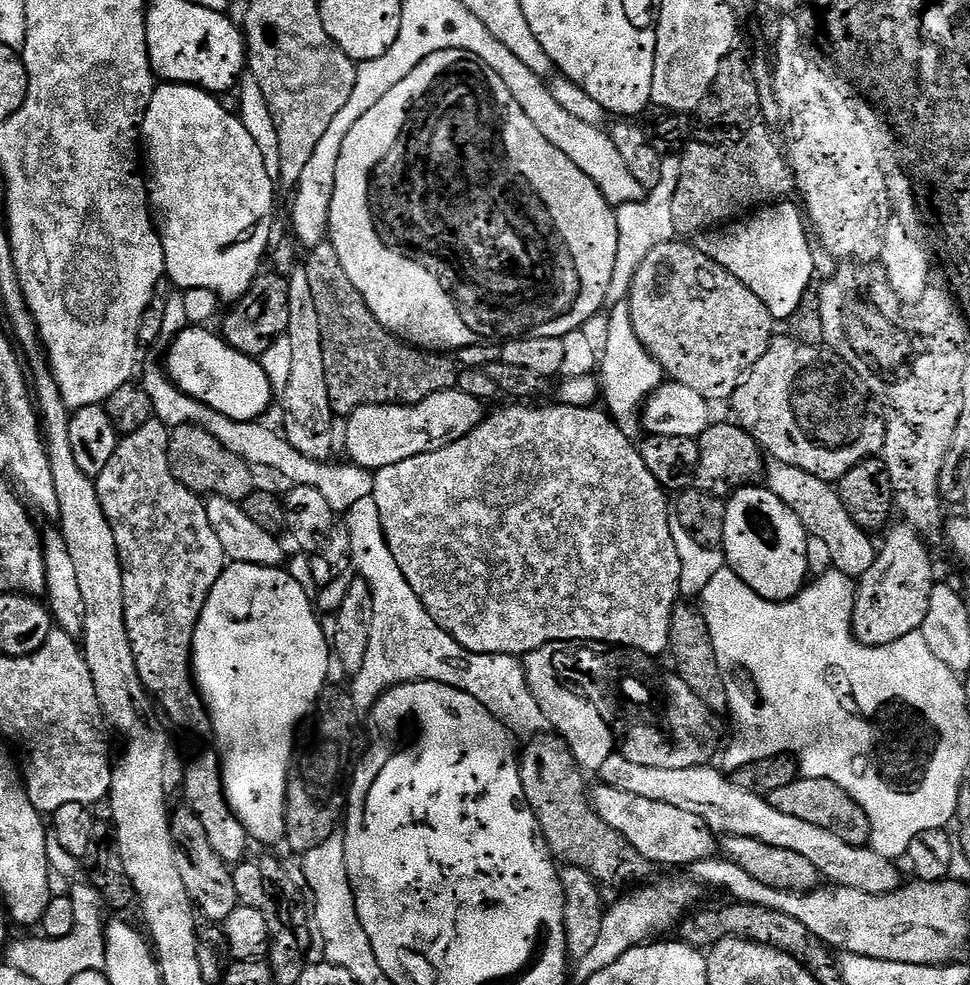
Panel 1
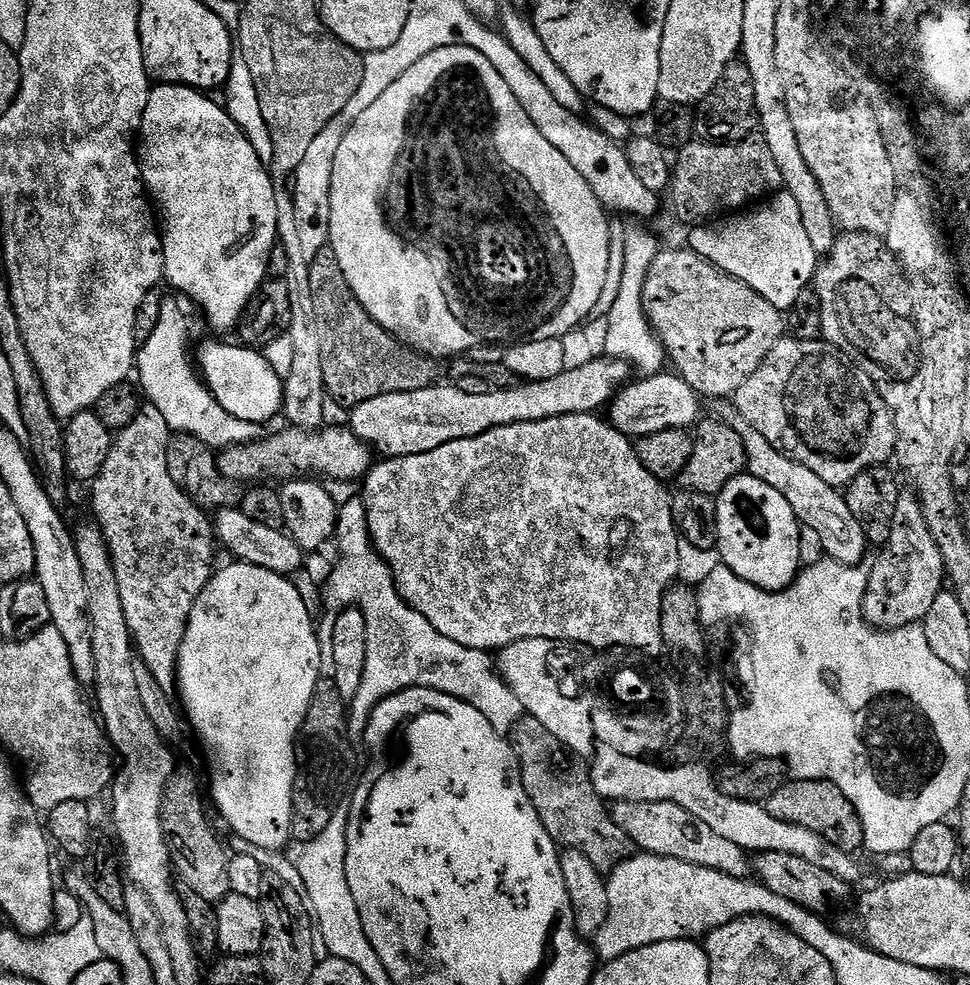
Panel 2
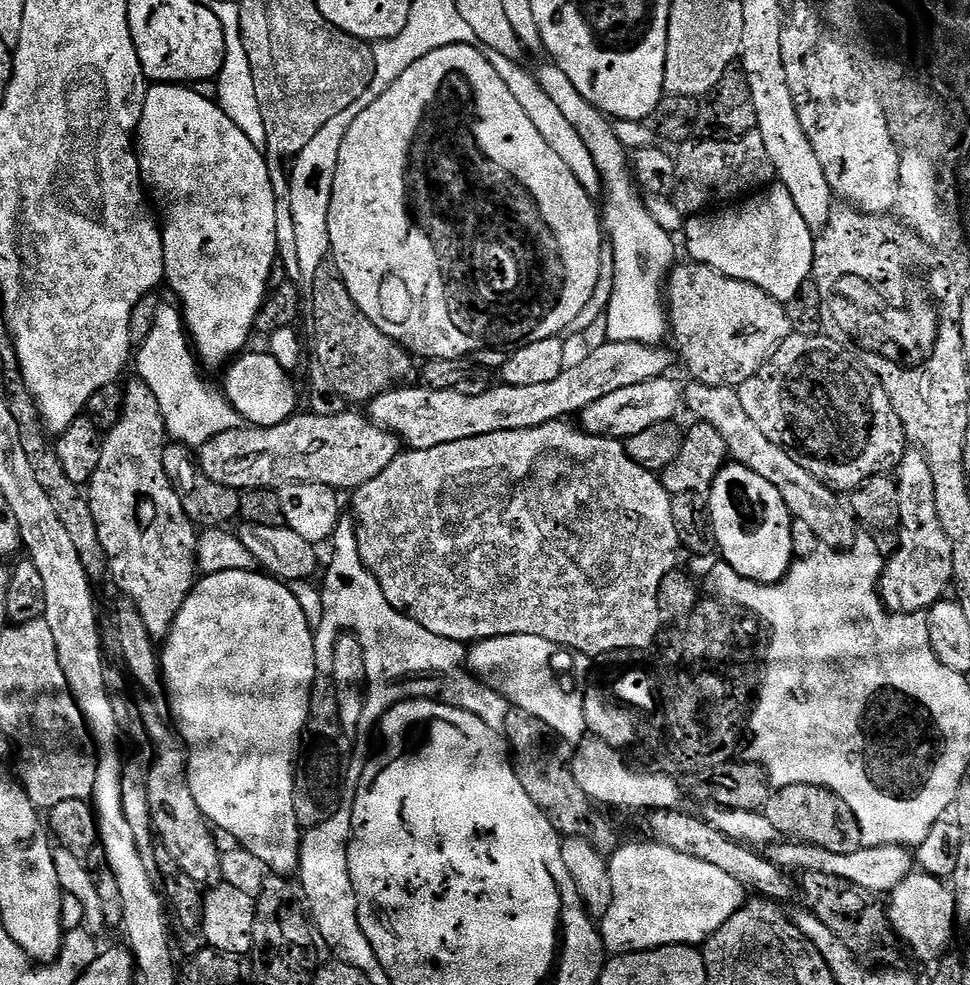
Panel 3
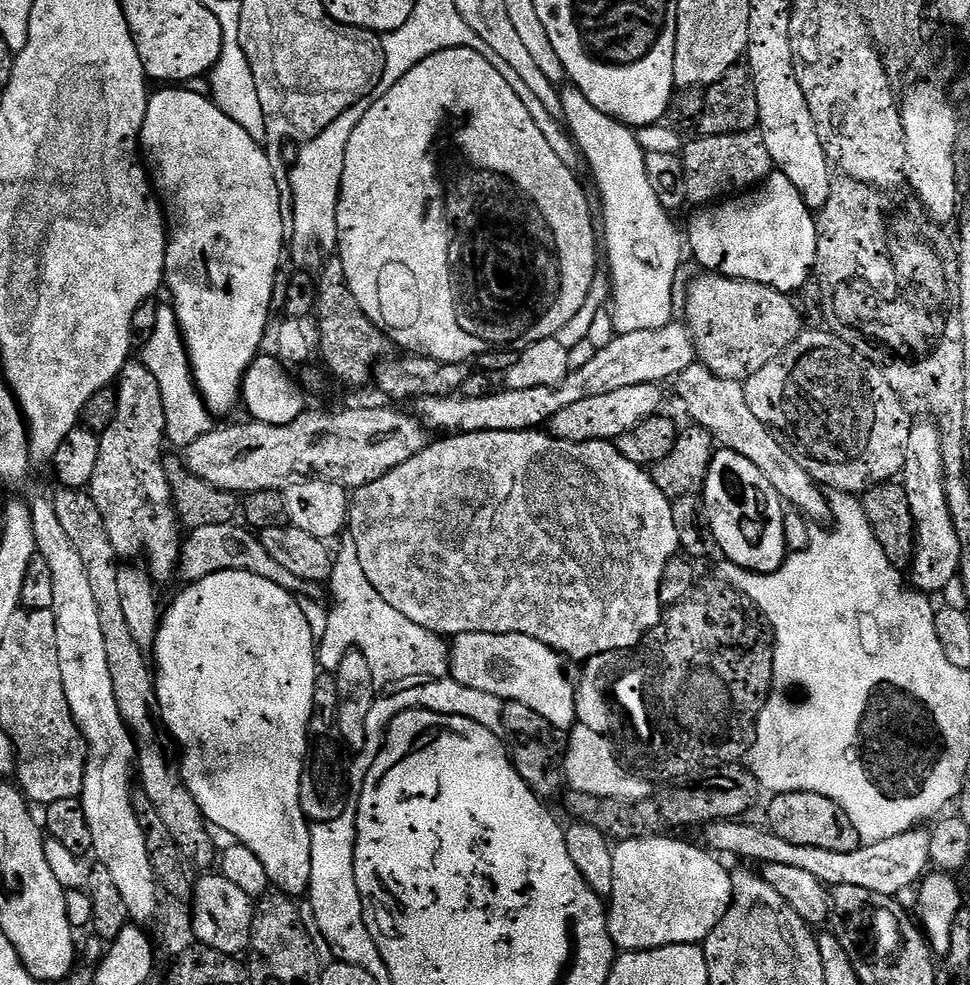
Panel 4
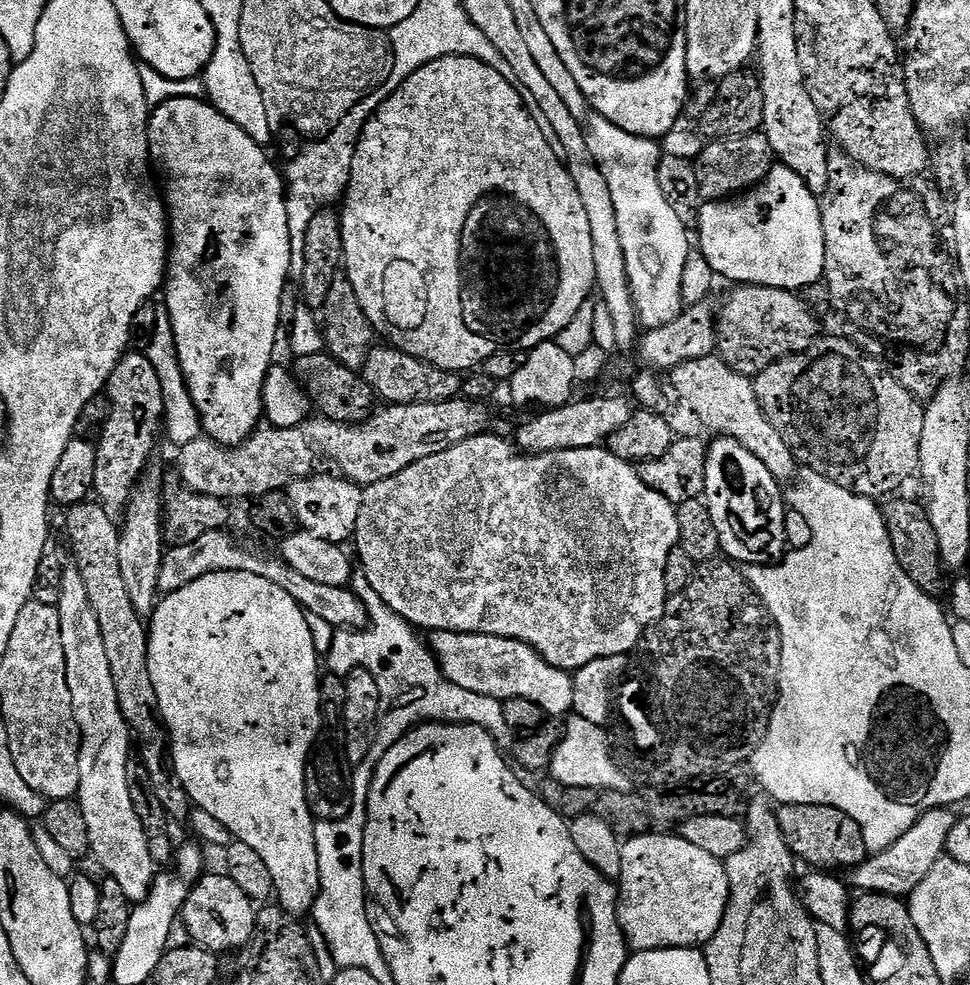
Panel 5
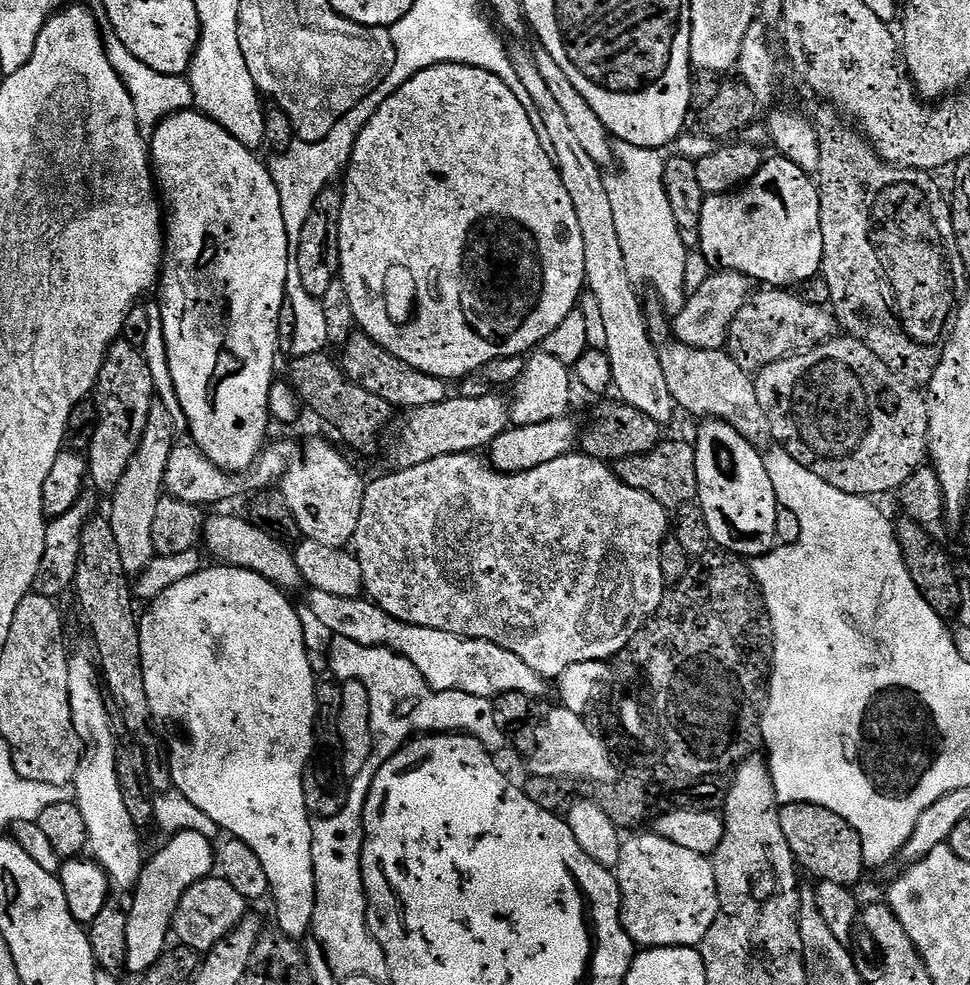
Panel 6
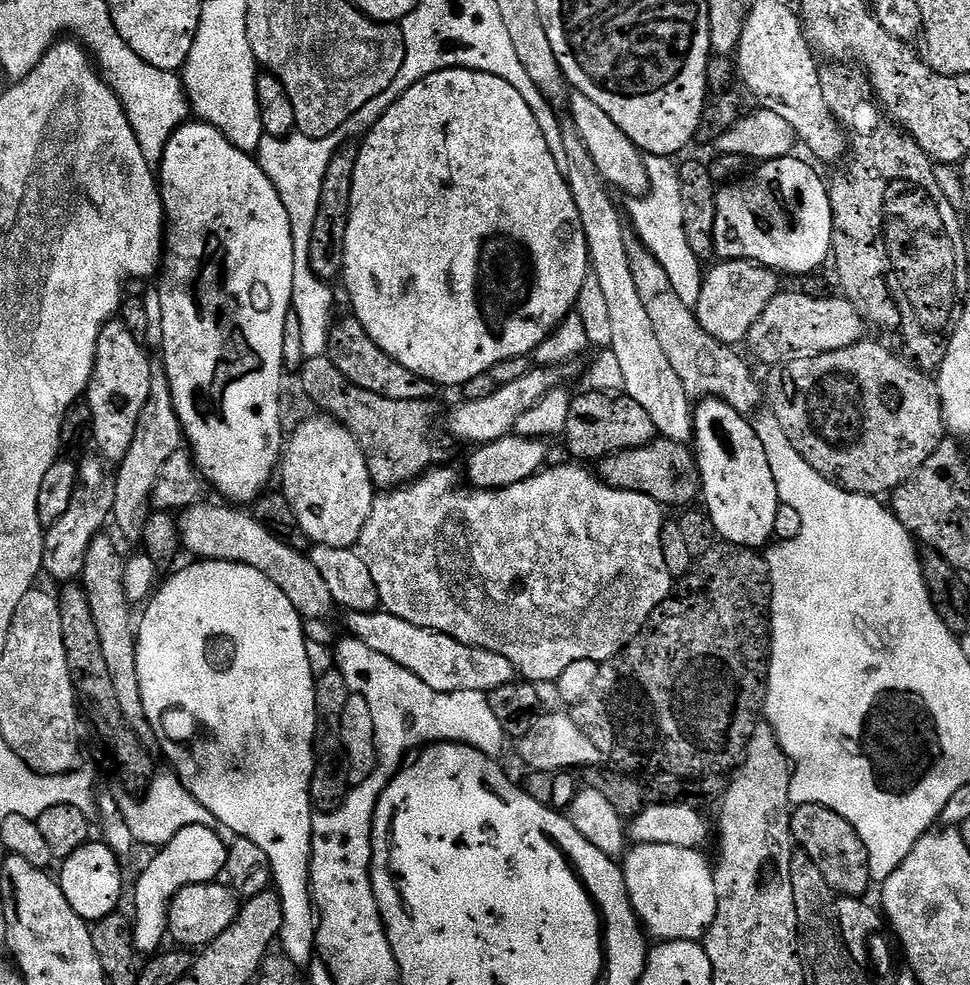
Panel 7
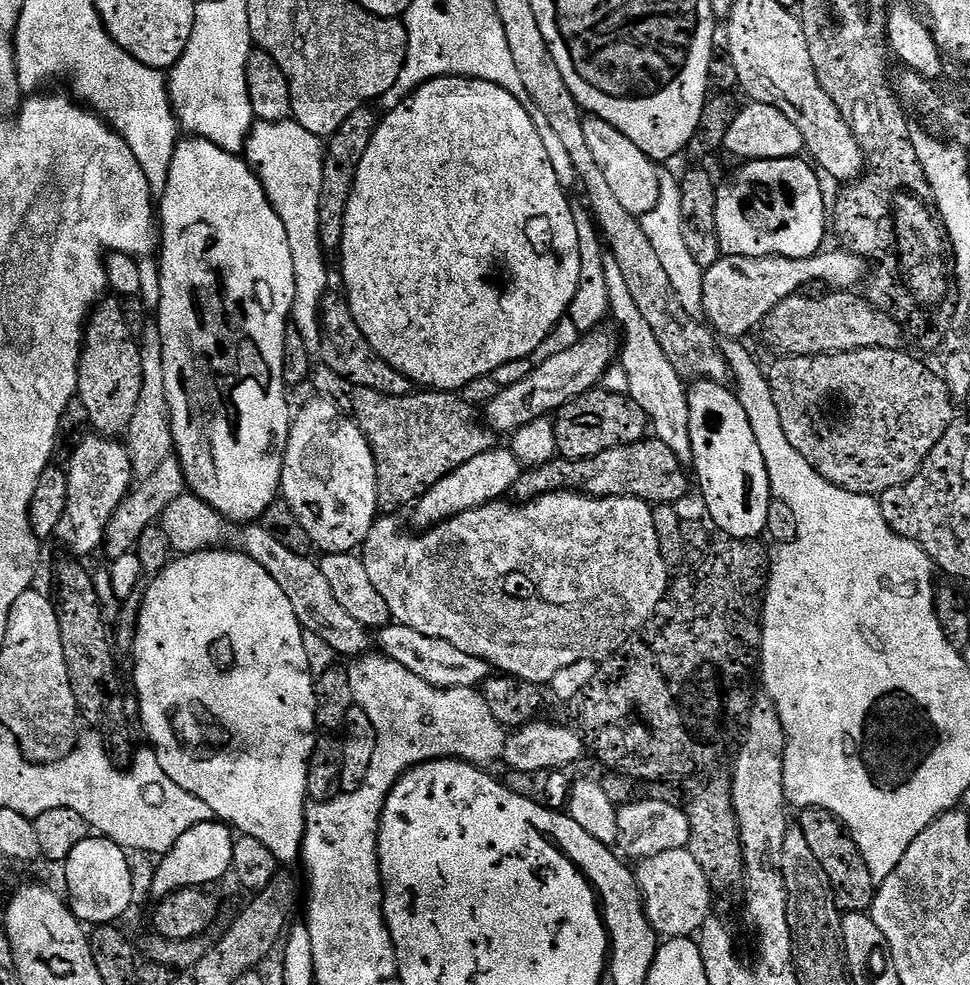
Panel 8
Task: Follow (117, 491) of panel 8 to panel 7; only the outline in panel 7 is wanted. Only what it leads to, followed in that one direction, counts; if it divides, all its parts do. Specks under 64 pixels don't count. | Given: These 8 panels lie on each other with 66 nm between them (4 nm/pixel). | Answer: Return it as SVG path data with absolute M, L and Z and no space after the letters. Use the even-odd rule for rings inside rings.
M99 458L79 461L80 480L74 490L74 498L70 498L70 506L58 522L47 525L44 534L44 567L43 575L60 582L72 582L84 569L84 558L90 542L95 536L105 531L104 523L109 523L115 498L115 482L113 473L106 467L105 461Z

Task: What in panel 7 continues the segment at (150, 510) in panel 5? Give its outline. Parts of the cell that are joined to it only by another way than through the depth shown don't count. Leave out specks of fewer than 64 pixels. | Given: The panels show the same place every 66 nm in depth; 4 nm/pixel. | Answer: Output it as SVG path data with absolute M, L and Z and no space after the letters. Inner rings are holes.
M153 365L151 370L151 394L138 418L134 439L123 459L117 465L114 476L115 498L112 506L113 523L124 532L132 531L143 517L142 508L149 503L152 490L157 484L158 474L170 455L178 452L183 445L183 428L173 406L172 391L168 376L161 365Z

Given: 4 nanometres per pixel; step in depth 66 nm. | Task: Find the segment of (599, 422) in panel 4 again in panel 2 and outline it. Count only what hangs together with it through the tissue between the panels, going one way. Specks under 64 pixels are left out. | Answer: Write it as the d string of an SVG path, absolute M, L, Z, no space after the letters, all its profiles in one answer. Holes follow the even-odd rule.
M663 370L656 376L645 376L637 380L637 384L629 383L610 404L610 423L622 435L639 438L671 428L691 429L701 419L701 397L696 395L695 390L681 376Z

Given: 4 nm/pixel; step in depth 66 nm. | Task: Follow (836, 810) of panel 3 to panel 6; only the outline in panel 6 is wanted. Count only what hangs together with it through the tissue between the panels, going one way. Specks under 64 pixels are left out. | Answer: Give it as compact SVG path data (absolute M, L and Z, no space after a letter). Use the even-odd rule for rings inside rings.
M785 804L780 810L780 821L782 834L786 834L786 842L790 842L797 865L817 876L817 881L856 886L863 878L866 873L864 847L860 835L850 822L846 822L846 818L838 818L838 814L834 814L834 810L826 810L826 806Z

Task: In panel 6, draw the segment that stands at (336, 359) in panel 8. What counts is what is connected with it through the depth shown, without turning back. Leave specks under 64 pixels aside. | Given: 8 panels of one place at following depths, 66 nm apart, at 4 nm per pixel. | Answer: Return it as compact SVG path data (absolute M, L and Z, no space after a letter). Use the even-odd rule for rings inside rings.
M359 330L353 331L339 352L338 362L347 379L362 389L376 394L393 409L404 408L403 411L408 412L422 406L437 405L438 402L449 397L447 381L440 380L434 375L426 375L420 370L414 370L413 367L406 367L400 359L394 358L394 354L390 354L385 348L375 344L369 336L365 336Z

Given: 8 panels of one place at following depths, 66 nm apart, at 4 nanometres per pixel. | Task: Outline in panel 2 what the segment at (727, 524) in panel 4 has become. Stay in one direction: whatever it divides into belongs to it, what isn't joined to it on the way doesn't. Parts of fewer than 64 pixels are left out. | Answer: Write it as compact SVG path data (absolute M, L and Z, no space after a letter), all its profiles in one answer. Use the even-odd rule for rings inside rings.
M741 474L726 482L715 501L718 518L716 548L724 565L734 570L738 578L758 586L763 592L782 592L789 588L802 571L798 554L798 538L802 525L797 520L794 510L790 510L790 502L786 502L786 498L782 498L782 494L774 490L774 486L766 486L766 482L750 474Z

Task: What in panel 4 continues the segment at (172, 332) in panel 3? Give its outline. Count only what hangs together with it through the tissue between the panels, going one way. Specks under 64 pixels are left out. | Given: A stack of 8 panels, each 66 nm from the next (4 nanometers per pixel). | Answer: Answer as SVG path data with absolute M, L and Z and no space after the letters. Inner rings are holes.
M175 307L160 308L158 326L154 326L154 334L150 338L148 347L143 349L142 362L158 380L159 390L162 393L163 413L166 416L167 441L171 445L173 443L178 446L177 449L183 450L203 434L211 432L214 418L196 388L184 338L180 335L180 323L176 321Z

